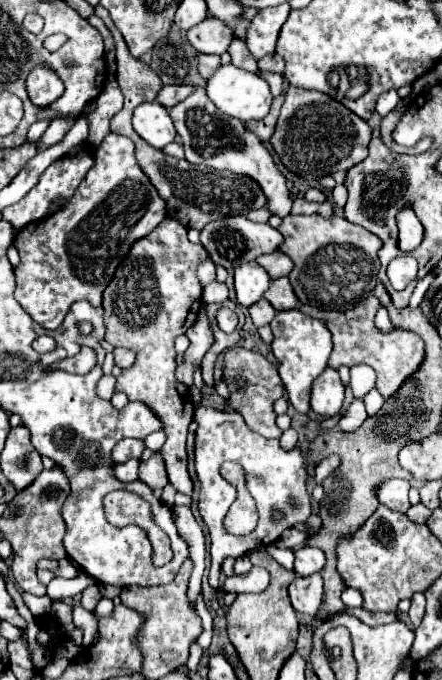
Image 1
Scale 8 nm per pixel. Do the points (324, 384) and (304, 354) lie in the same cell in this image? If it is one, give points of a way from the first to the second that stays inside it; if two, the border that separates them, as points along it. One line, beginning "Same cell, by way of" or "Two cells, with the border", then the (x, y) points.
Two cells, with the border (312, 414), (310, 406), (312, 384), (314, 383), (314, 380), (328, 367)

